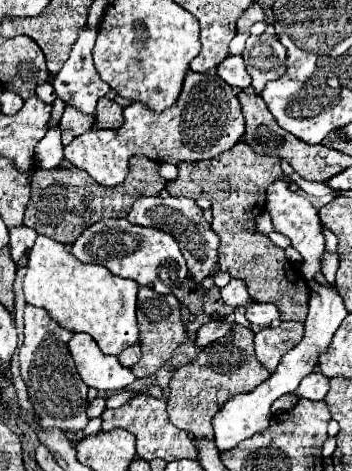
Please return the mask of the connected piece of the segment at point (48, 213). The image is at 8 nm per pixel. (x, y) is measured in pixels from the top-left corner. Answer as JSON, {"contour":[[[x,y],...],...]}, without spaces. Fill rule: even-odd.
{"contour":[[[139,154],[133,156],[133,164],[129,166],[129,174],[123,180],[123,184],[117,184],[113,188],[97,184],[85,170],[69,164],[67,160],[63,164],[65,166],[51,170],[35,170],[31,178],[31,200],[23,218],[25,226],[61,244],[73,244],[81,236],[81,232],[93,222],[127,216],[129,208],[137,198],[157,196],[167,184],[167,180],[161,178],[157,172],[157,162]]]}

